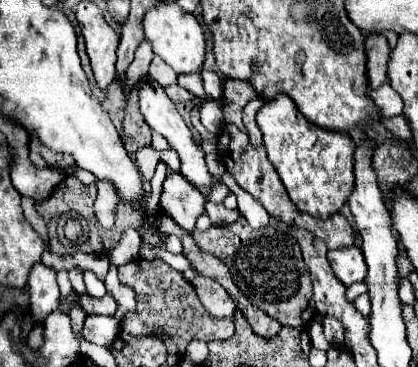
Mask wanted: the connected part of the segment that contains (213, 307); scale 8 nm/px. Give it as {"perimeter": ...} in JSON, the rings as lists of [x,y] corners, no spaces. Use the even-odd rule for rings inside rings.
{"perimeter":[[[195,277],[193,287],[199,295],[199,301],[205,305],[205,309],[213,315],[213,317],[233,317],[235,313],[235,303],[231,301],[231,297],[227,295],[227,291],[213,279],[209,277]]]}

